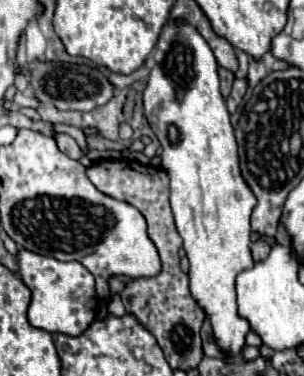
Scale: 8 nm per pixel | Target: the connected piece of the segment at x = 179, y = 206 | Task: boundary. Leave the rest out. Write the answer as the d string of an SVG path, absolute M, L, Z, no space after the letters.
M169 19L169 23L163 27L163 33L155 47L153 61L155 65L151 65L149 81L143 91L143 105L145 117L163 147L161 165L171 179L171 209L191 263L191 295L211 319L215 341L219 343L219 347L225 349L229 355L237 355L245 347L249 323L239 317L235 307L235 277L253 265L249 251L249 217L257 199L245 185L239 171L237 143L229 121L229 111L219 89L219 65L207 41L197 33L197 29L187 21L177 19Z

